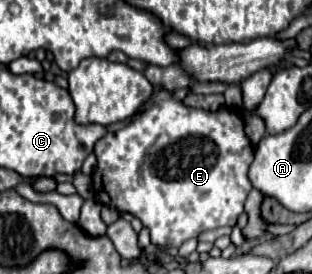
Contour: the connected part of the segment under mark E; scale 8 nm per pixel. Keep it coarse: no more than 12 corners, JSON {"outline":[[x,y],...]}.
{"outline":[[163,88],[95,146],[97,200],[159,250],[235,226],[237,110]]}

